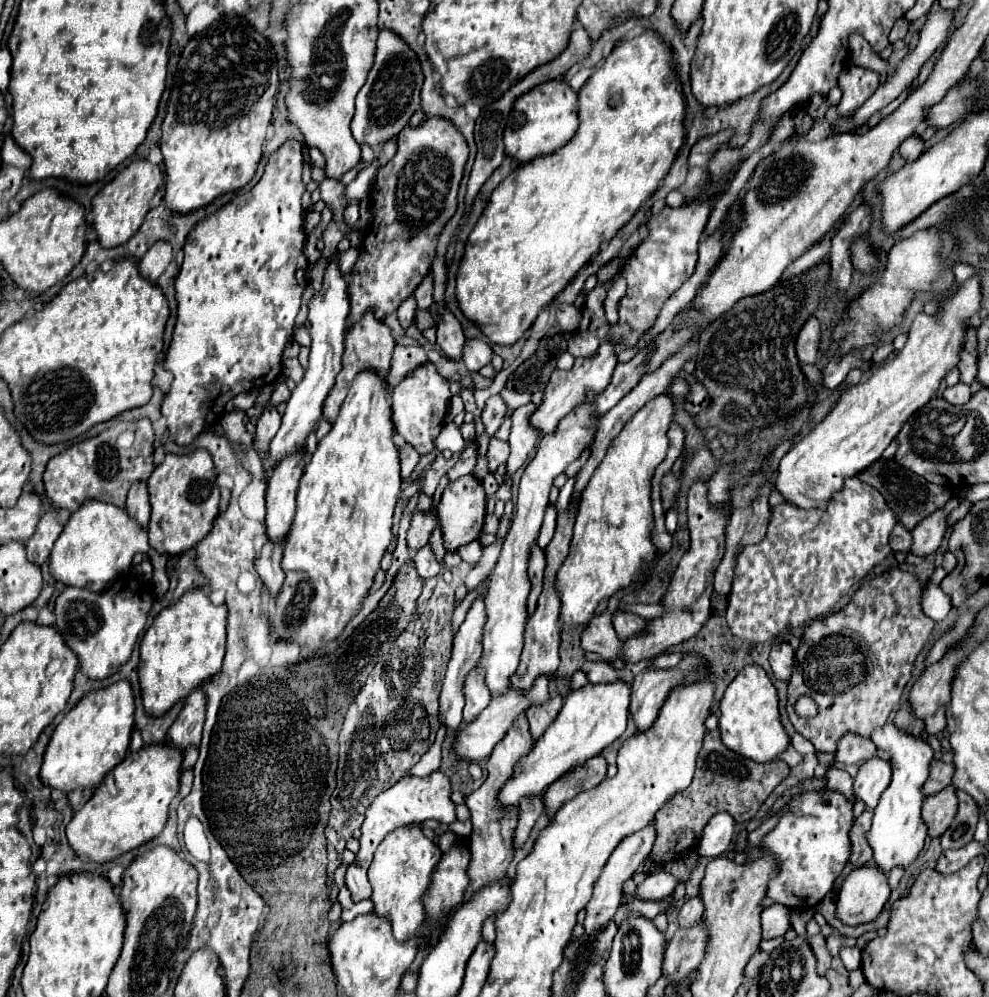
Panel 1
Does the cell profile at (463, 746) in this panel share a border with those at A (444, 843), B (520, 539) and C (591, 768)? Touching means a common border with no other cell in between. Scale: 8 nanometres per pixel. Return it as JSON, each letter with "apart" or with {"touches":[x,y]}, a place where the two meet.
{"A":"apart","B":{"touches":[503,695]},"C":"apart"}

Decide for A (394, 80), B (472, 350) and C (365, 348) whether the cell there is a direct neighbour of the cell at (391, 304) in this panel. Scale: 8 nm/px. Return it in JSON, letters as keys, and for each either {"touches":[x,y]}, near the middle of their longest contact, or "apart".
{"A":{"touches":[401,129]},"B":"apart","C":{"touches":[364,312]}}

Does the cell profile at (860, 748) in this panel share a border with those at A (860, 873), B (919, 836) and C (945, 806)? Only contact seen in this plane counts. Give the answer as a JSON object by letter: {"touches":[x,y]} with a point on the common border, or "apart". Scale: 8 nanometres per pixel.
{"A":"apart","B":{"touches":[874,743]},"C":"apart"}

